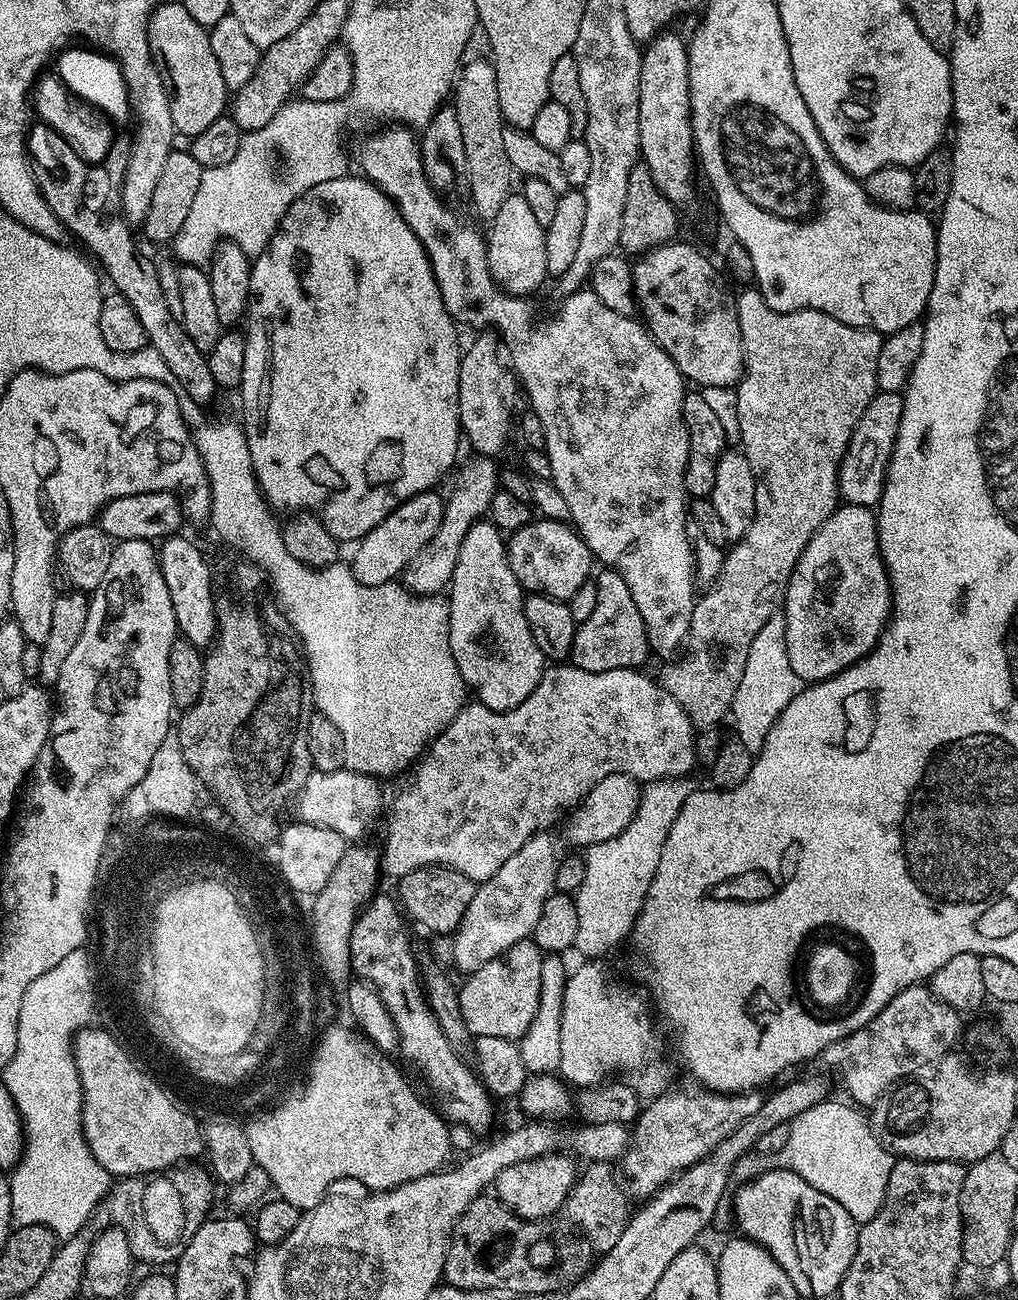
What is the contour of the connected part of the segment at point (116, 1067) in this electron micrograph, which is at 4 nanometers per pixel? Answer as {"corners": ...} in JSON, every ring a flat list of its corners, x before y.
{"corners":[[85,1026,72,1041,72,1053,78,1066,80,1085,84,1095,82,1122,84,1136,88,1139,90,1154,102,1162,102,1166,114,1178,129,1176,149,1177,153,1174,164,1174,171,1164,179,1165,188,1162,191,1156,205,1151,202,1124,195,1115,181,1108,167,1097,157,1081,142,1071,132,1060,124,1045,120,1044,108,1031,100,1026]]}

